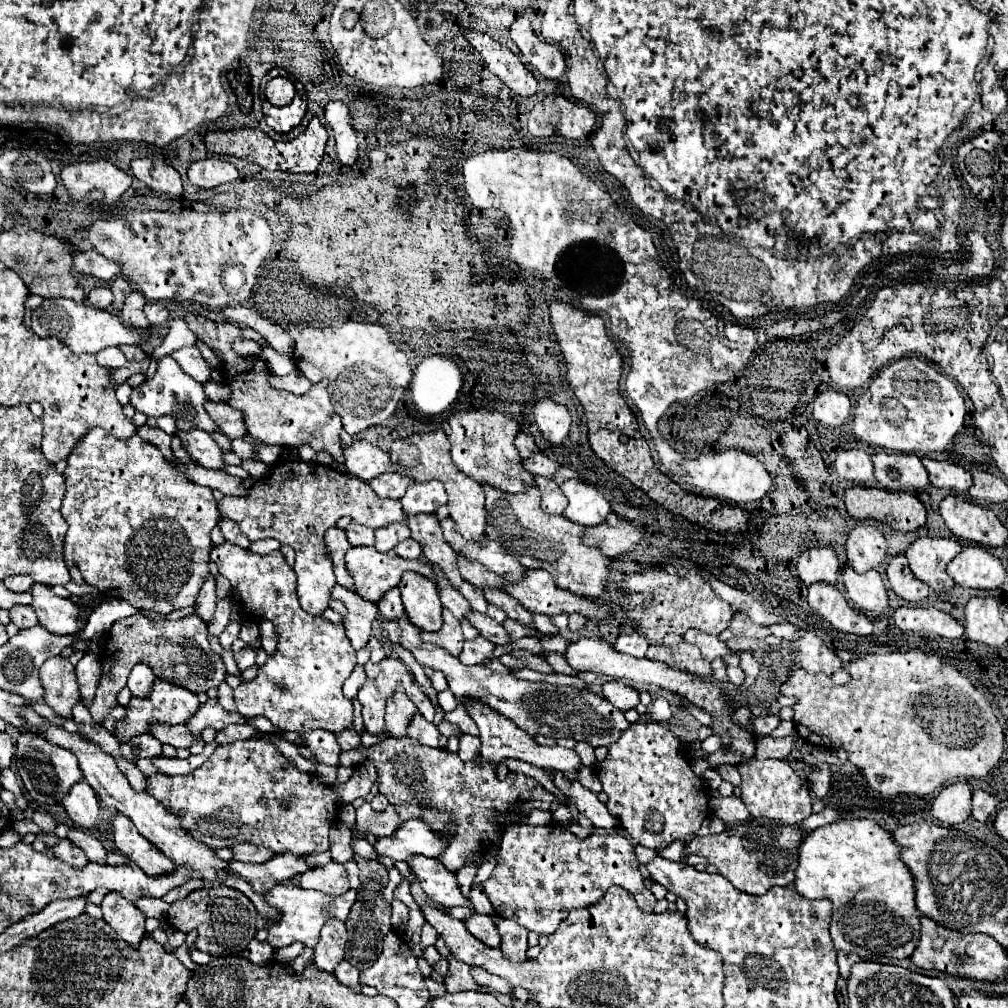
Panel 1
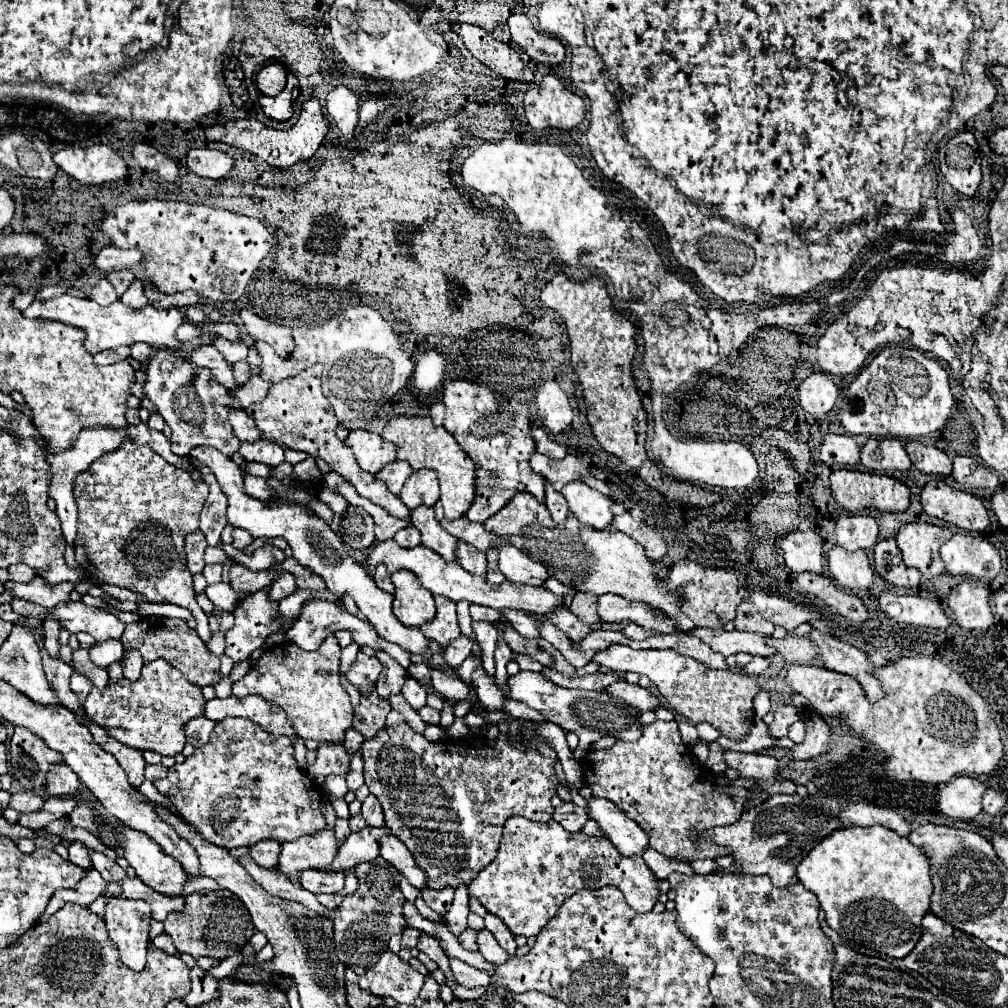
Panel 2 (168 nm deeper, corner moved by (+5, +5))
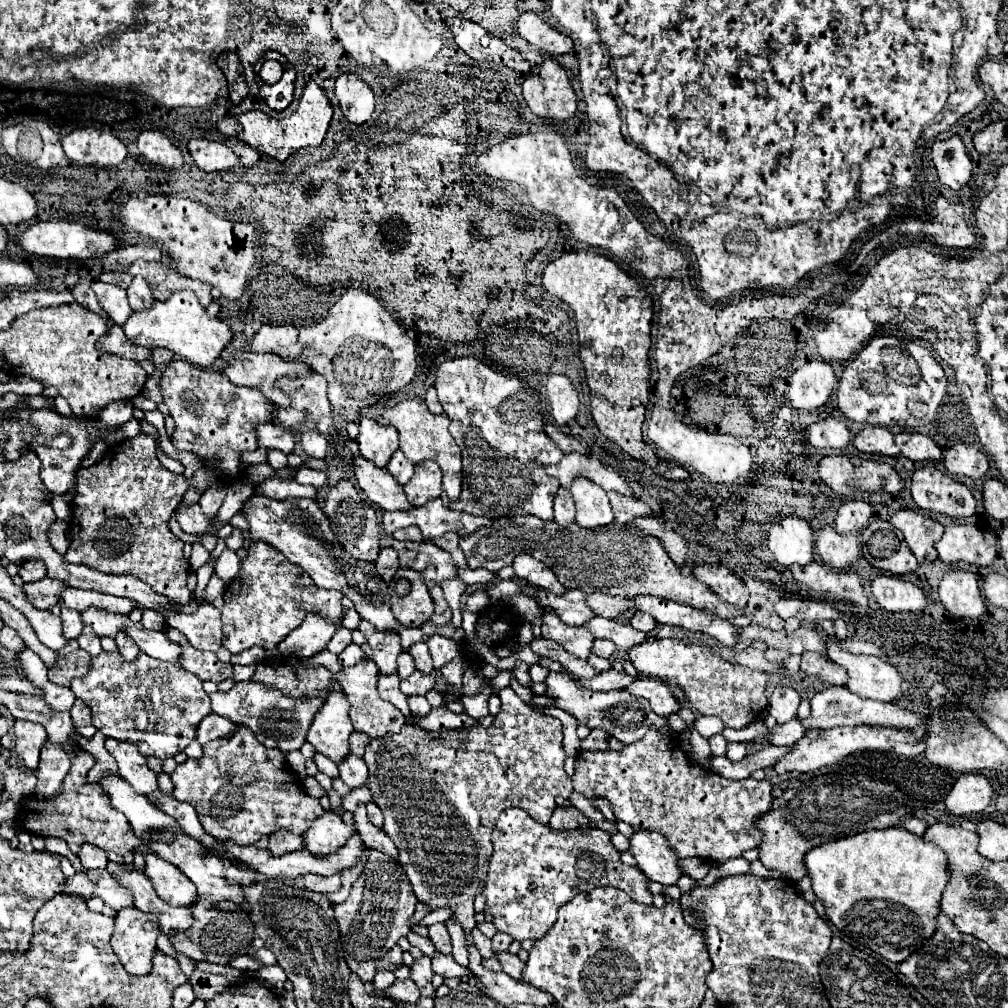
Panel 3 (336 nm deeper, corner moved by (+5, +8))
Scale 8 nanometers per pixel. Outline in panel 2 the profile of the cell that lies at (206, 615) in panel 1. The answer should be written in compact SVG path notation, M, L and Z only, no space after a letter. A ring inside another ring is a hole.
M200 529L192 531L192 535L188 535L186 539L186 563L190 573L200 573L204 567L204 549L206 549L206 539L204 533Z

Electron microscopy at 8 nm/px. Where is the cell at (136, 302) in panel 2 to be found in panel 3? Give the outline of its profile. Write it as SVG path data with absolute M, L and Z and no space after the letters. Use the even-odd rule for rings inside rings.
M136 276L132 280L132 284L128 286L128 300L130 300L130 308L132 310L140 310L140 308L148 308L148 304L152 304L152 292L148 288L148 282L142 276Z

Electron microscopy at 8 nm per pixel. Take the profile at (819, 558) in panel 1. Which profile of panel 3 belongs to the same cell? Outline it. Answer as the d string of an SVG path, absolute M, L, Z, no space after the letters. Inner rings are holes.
M786 516L768 532L768 550L778 564L810 564L814 562L814 532L810 524L796 516Z

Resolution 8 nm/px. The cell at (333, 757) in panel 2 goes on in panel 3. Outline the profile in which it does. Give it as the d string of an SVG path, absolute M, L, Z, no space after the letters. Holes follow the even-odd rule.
M348 754L348 756L338 764L338 770L340 770L340 778L342 778L350 788L358 788L358 786L366 784L368 768L366 768L366 762L364 762L362 758Z

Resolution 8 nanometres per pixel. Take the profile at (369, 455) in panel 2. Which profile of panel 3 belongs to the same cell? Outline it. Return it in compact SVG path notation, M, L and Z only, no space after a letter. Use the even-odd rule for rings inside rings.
M360 418L358 420L358 446L360 454L376 464L378 468L384 468L392 454L398 450L398 432L394 426L382 426L374 420Z

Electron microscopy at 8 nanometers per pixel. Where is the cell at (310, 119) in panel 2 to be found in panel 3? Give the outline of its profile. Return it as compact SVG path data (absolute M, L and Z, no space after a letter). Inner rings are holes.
M308 82L304 88L304 94L300 98L300 106L290 118L278 120L278 118L266 116L260 110L252 110L252 112L238 114L238 116L226 116L224 120L220 120L216 124L216 128L226 136L234 136L234 138L242 140L244 144L252 146L260 154L272 156L276 160L286 160L290 154L294 154L300 148L320 146L326 136L330 120L332 120L332 108L330 108L328 98L324 96L320 86L316 86L314 82Z

